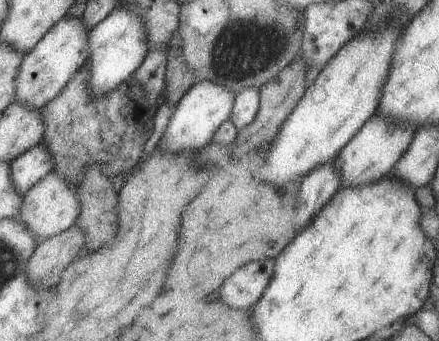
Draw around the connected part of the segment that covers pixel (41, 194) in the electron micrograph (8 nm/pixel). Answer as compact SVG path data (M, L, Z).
M50 172L23 195L23 206L18 218L29 227L33 234L37 235L39 243L66 231L77 223L81 212L81 201L77 189L77 186L71 186L60 174Z

